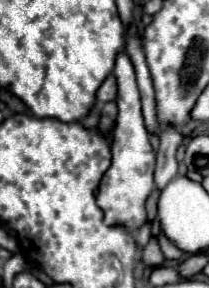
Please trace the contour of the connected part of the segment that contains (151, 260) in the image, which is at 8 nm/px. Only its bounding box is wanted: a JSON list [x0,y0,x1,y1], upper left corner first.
[141,237,164,268]

